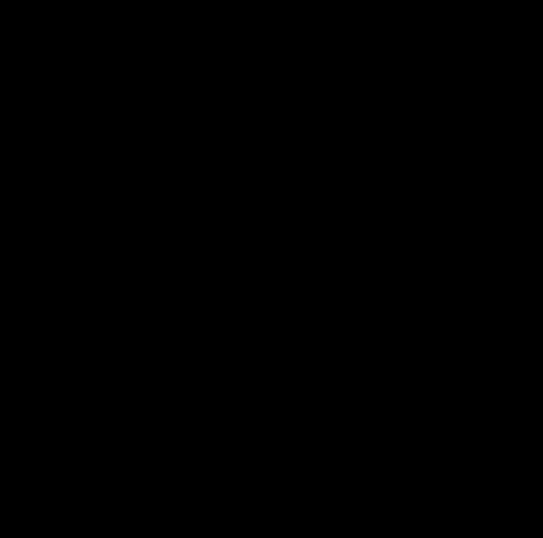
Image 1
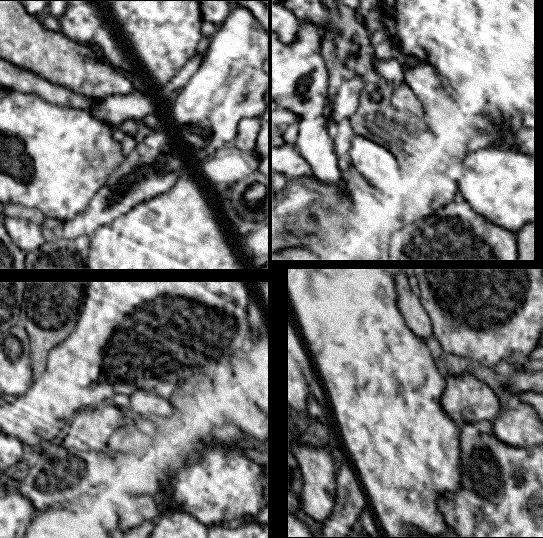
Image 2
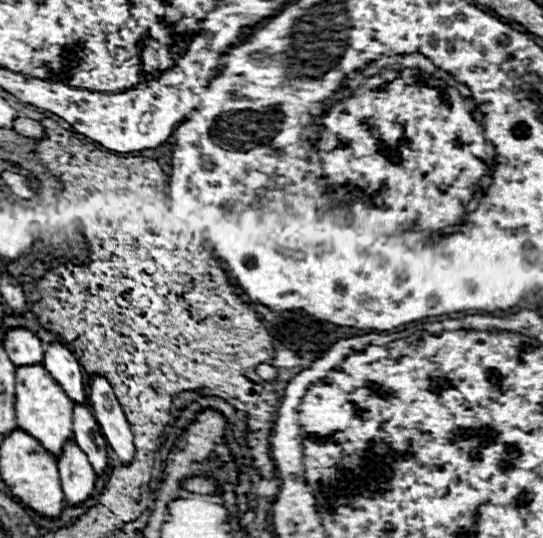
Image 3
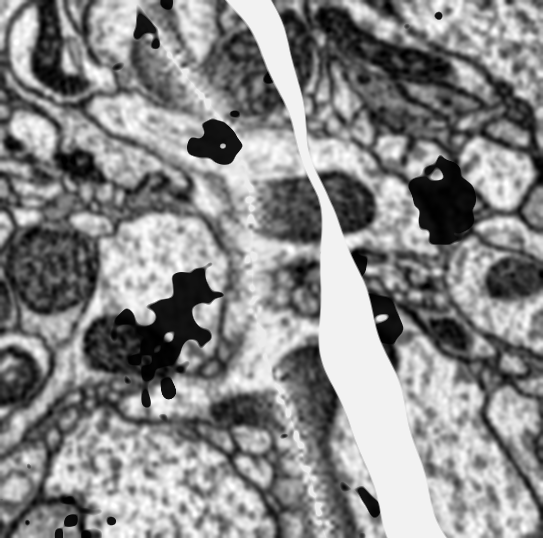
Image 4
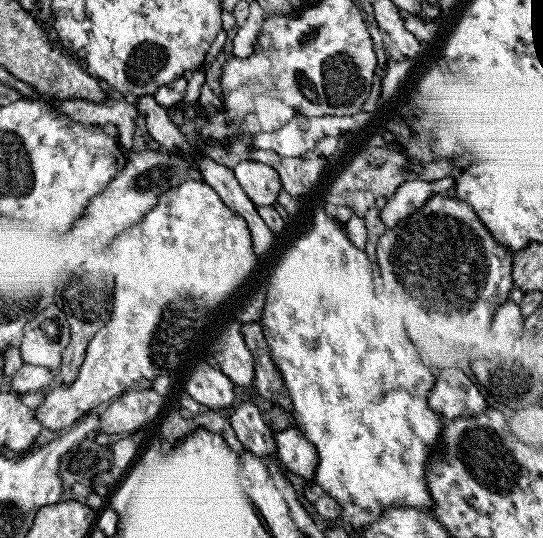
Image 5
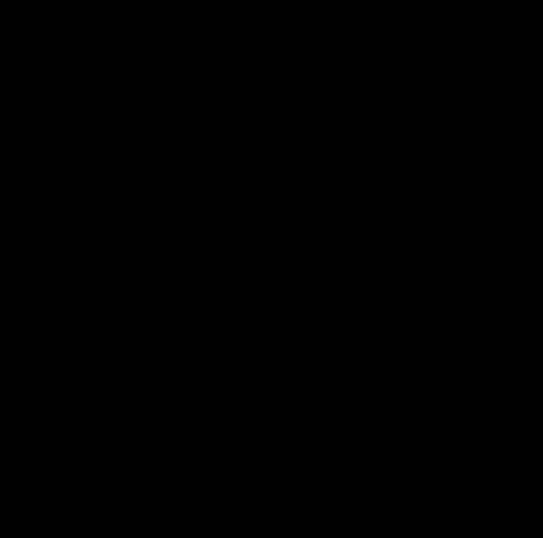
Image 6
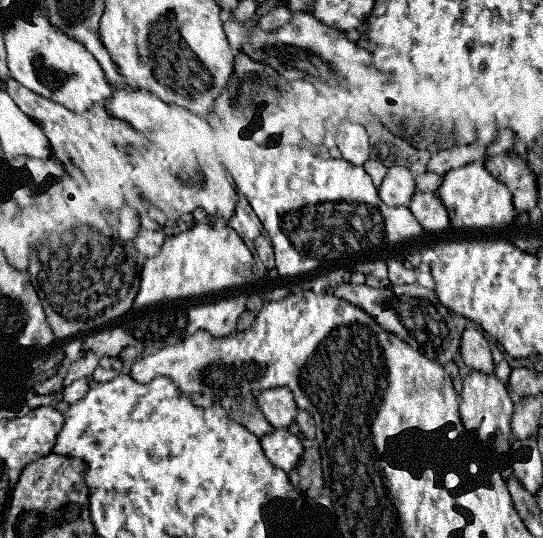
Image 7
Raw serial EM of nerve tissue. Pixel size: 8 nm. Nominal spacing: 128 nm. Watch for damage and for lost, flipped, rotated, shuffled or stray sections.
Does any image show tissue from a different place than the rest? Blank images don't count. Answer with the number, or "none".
3

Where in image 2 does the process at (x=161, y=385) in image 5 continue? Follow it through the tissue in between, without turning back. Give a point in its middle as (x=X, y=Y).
(x=145, y=402)

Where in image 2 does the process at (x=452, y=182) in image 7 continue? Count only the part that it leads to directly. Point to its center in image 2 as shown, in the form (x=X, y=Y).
(x=513, y=189)

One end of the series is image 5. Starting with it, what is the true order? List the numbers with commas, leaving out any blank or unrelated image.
5, 2, 4, 7

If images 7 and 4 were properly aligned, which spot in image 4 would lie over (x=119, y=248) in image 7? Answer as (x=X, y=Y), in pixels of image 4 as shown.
(x=82, y=240)

